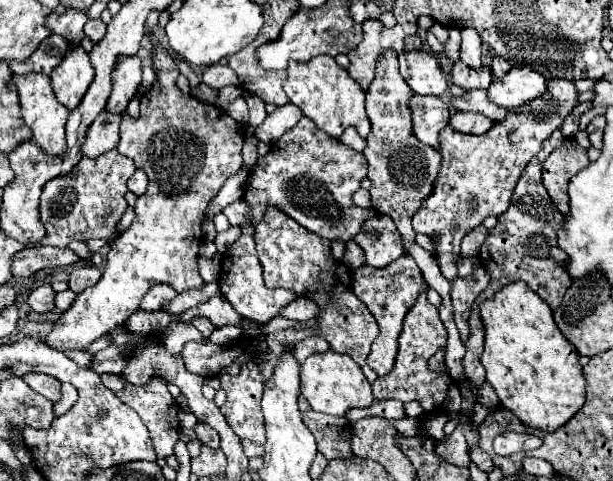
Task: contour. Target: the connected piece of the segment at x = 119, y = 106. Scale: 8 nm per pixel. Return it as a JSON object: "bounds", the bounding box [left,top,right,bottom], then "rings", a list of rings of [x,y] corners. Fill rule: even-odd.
{"bounds":[107,55,143,113],"rings":[[[137,55],[117,59],[117,65],[113,69],[113,91],[107,101],[109,113],[123,113],[127,109],[127,103],[133,99],[141,83],[141,73],[143,65]]]}

